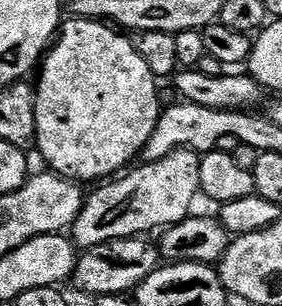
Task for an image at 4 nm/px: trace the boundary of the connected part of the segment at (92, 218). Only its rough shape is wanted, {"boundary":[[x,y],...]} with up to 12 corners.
{"boundary":[[196,150],[136,164],[84,200],[91,251],[163,231],[200,190]]}

